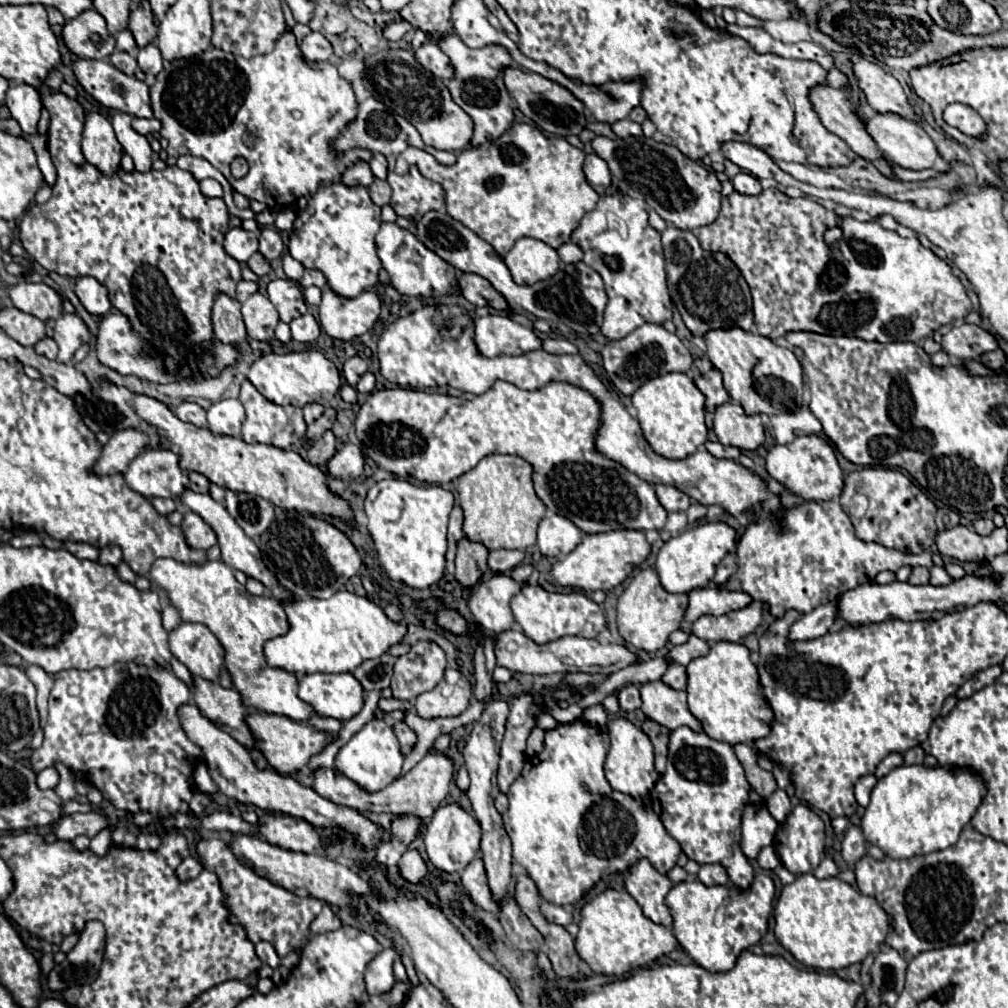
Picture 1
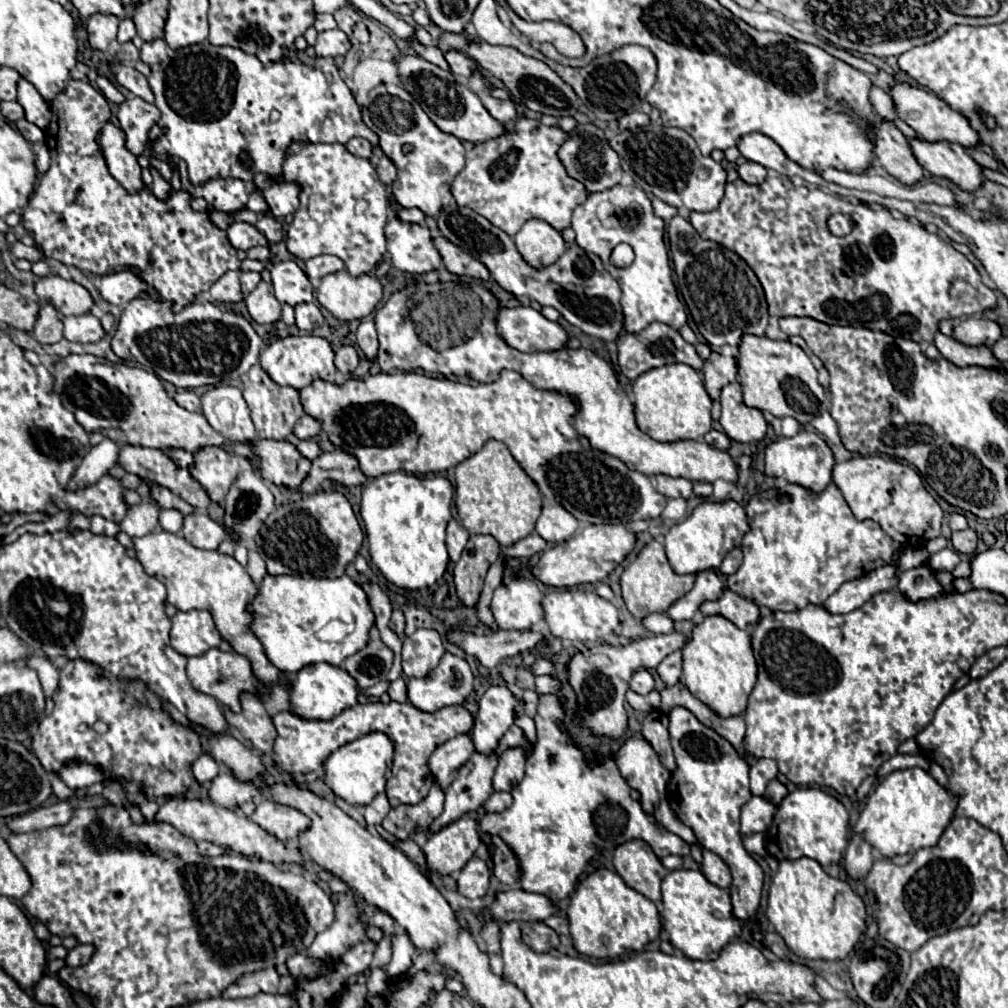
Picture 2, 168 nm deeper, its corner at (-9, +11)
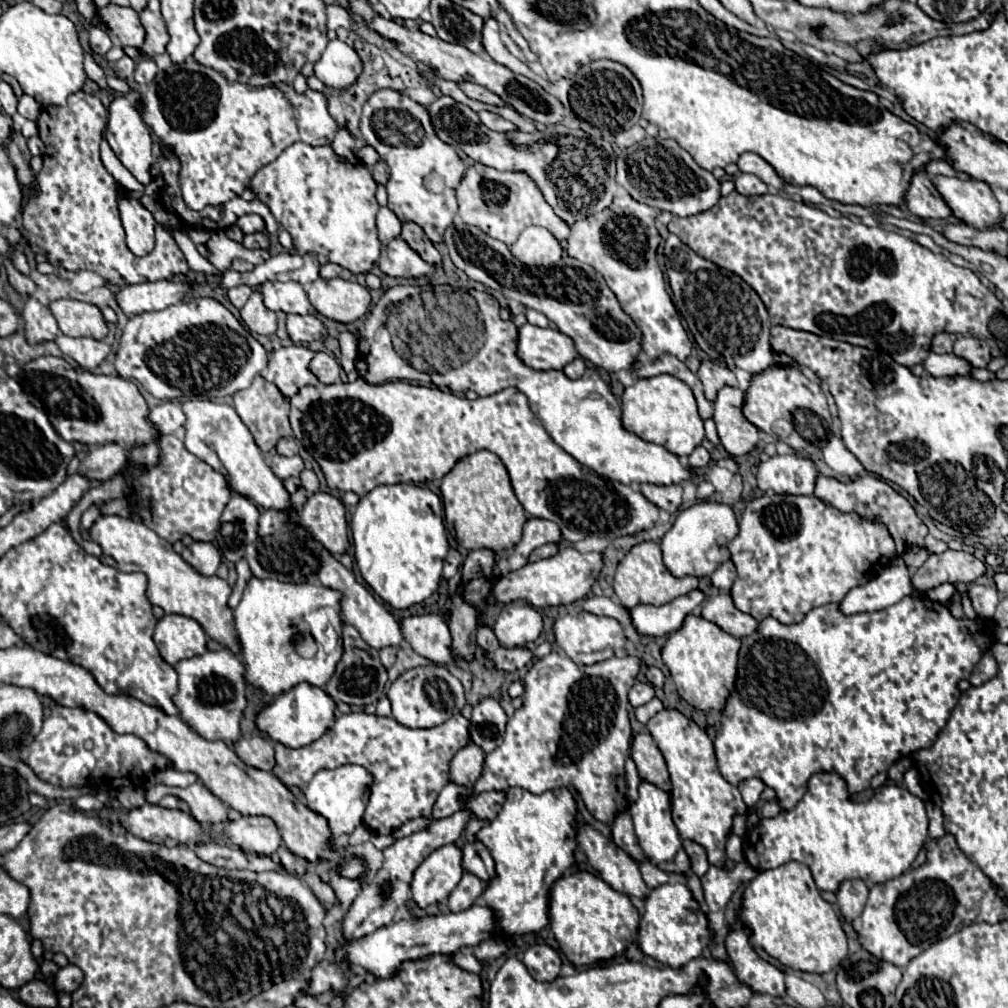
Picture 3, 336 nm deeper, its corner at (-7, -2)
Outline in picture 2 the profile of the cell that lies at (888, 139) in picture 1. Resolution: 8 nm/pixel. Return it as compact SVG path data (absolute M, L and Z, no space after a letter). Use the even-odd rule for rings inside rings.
M912 138L908 140L908 144L918 164L930 170L930 174L948 178L968 192L976 190L982 184L984 176L980 166L966 154L960 144L952 144L948 140L928 142L924 138Z

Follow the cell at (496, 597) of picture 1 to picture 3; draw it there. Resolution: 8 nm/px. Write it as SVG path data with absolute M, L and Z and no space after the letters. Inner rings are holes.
M510 603L502 607L494 633L504 647L522 647L542 633L542 617L532 605Z

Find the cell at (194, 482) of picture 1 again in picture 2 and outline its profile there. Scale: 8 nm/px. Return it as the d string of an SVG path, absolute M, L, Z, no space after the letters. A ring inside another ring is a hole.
M166 450L166 454L180 466L180 468L192 468L194 456L186 450Z

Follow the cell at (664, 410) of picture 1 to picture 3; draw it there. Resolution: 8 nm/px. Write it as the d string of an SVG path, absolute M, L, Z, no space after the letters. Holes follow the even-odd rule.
M670 375L638 379L634 385L624 389L622 425L626 431L638 435L644 441L662 445L678 457L688 457L704 439L704 423L698 415L692 391L682 381Z

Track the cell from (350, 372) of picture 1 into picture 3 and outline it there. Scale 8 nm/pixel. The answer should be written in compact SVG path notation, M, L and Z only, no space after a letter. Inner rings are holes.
M316 351L314 359L310 361L310 371L318 377L320 383L330 385L330 383L338 383L340 381L342 367L332 355L328 355L324 351Z

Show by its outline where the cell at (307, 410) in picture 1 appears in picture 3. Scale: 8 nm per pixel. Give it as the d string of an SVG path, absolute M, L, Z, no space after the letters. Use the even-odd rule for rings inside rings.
M358 377L356 381L348 383L308 385L290 397L290 425L292 437L298 441L298 445L304 447L322 467L328 487L338 491L354 491L360 497L386 483L426 483L432 479L442 479L462 455L488 449L506 465L512 479L512 489L524 511L530 517L554 521L560 527L562 537L570 543L586 539L586 535L604 535L608 539L634 535L650 529L658 521L658 507L650 503L636 487L610 481L592 469L586 469L586 465L580 465L572 455L558 447L542 427L540 419L530 411L526 395L514 387L470 401L466 397L442 393L436 387L420 387L406 381L370 385Z

